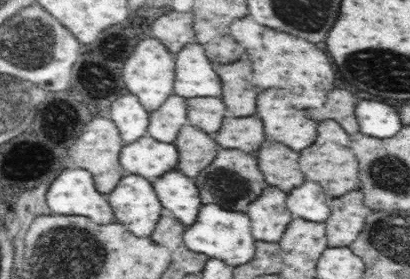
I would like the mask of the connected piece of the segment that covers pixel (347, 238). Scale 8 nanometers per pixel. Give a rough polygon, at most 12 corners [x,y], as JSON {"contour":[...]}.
{"contour":[[361,190],[328,200],[328,247],[349,247],[371,209]]}

